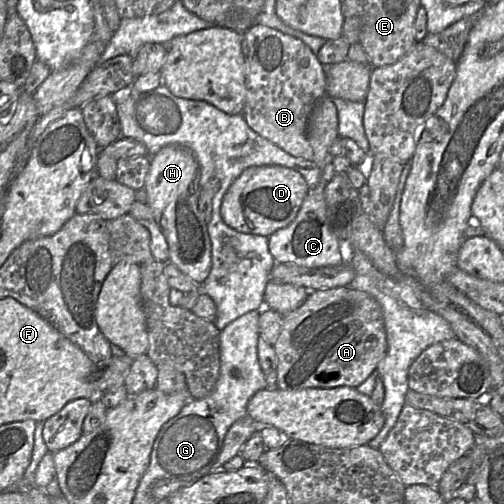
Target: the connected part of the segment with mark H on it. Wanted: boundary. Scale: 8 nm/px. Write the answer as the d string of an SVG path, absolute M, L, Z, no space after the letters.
M168 145L150 158L143 189L147 195L146 204L153 211L168 244L169 263L202 286L212 268L212 244L208 225L198 208L200 178L200 166L195 155L184 147Z

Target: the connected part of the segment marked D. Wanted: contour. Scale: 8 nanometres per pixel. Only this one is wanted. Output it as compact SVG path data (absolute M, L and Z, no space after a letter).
M280 165L253 166L244 170L227 190L221 216L239 232L269 237L294 221L309 190L305 178L295 169Z

